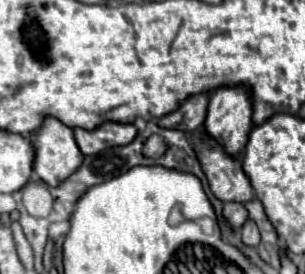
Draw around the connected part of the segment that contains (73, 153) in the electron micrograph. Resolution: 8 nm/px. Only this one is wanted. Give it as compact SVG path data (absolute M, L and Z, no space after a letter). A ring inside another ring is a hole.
M56 118L44 120L42 128L36 132L34 148L34 172L52 188L60 186L70 174L74 174L74 170L78 170L84 160L74 140L72 128L64 126Z

